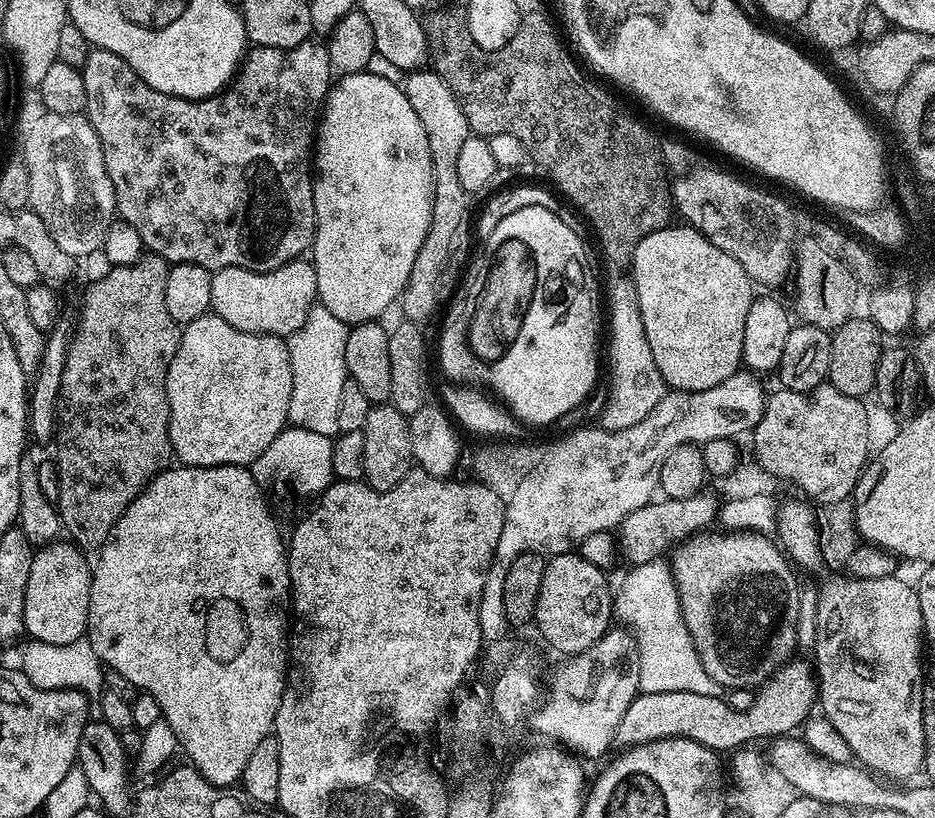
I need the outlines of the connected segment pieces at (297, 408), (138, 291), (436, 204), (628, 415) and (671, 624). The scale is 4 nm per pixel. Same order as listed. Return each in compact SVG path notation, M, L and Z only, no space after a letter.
M317 304L302 327L287 339L292 376L288 417L295 427L331 437L340 432L338 411L347 380L345 346L348 329L330 310Z
M145 255L131 266L112 266L105 276L100 276L84 294L84 306L80 310L80 326L71 333L71 341L66 354L66 366L62 373L61 390L58 409L58 427L55 429L54 447L56 456L54 463L58 470L58 498L54 501L60 511L60 522L63 531L68 532L67 539L81 550L99 550L112 528L122 518L122 514L134 498L154 479L158 473L165 472L173 463L172 443L168 437L170 426L170 402L166 398L166 370L170 370L170 362L180 345L181 325L170 318L166 311L166 274L170 265L161 256Z
M412 70L407 73L408 76L402 80L402 87L406 98L410 98L410 106L414 106L414 114L418 114L418 122L422 122L422 130L426 130L426 138L430 146L430 162L432 163L432 221L430 222L430 230L426 234L426 242L422 242L422 250L418 250L418 258L414 258L414 266L410 270L410 278L406 278L406 286L404 287L404 295L400 297L399 307L404 307L404 312L409 321L425 322L436 312L436 307L440 304L442 293L440 290L440 279L442 278L442 270L446 269L447 262L444 256L451 256L454 246L460 246L464 240L464 235L470 232L470 224L468 228L468 200L470 194L466 190L462 190L462 185L458 183L458 154L462 150L462 146L466 143L468 137L468 123L466 122L466 114L462 114L462 106L458 106L458 102L454 98L454 94L450 94L450 86L446 86L446 82L442 82L442 78L438 73L431 70Z
M624 284L607 289L608 308L612 311L608 316L608 336L612 339L608 344L608 368L612 371L612 389L608 392L608 405L598 424L608 432L638 426L638 422L642 422L658 402L662 402L666 391L662 374L658 374L658 366L654 366L650 342L646 342L646 326L642 326L638 294L635 288Z
M667 559L651 560L627 569L620 592L615 593L614 608L636 637L640 659L640 692L689 692L721 695L722 689L698 658L698 650L684 625L680 594L676 588L673 565Z

